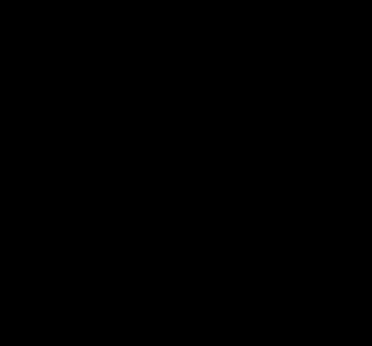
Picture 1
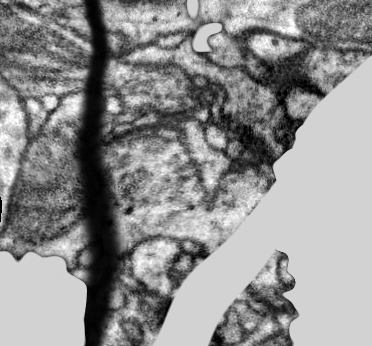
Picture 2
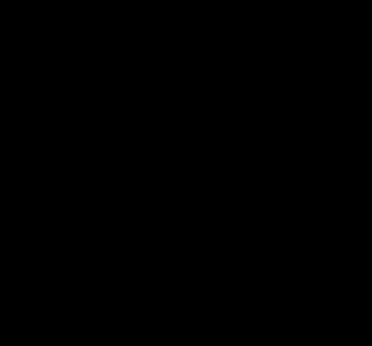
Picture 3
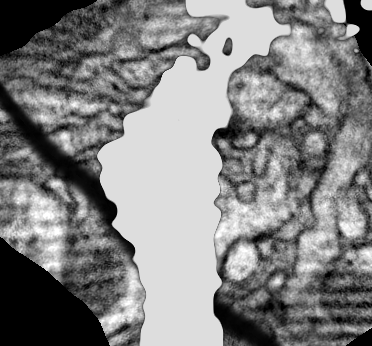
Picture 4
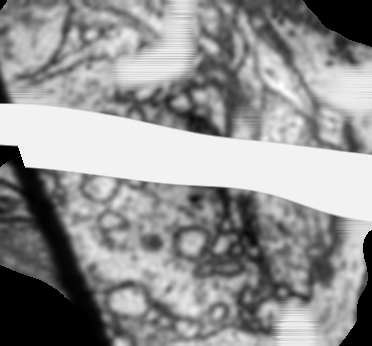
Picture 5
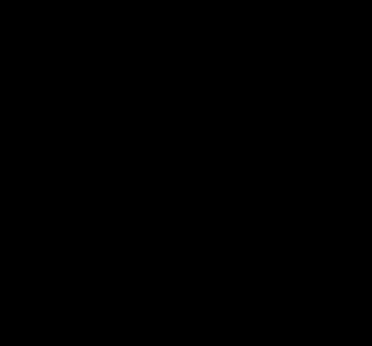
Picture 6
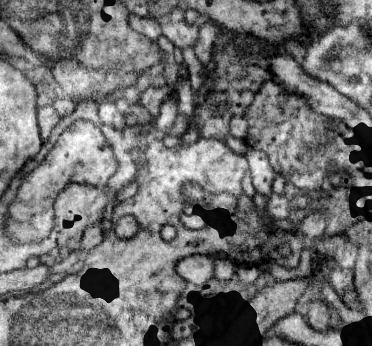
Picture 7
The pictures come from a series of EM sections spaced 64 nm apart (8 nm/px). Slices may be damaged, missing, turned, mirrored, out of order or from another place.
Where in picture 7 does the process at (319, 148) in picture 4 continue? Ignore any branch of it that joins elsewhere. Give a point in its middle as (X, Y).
(314, 225)

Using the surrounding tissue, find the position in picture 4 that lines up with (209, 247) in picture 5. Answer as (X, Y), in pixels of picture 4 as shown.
(232, 177)

